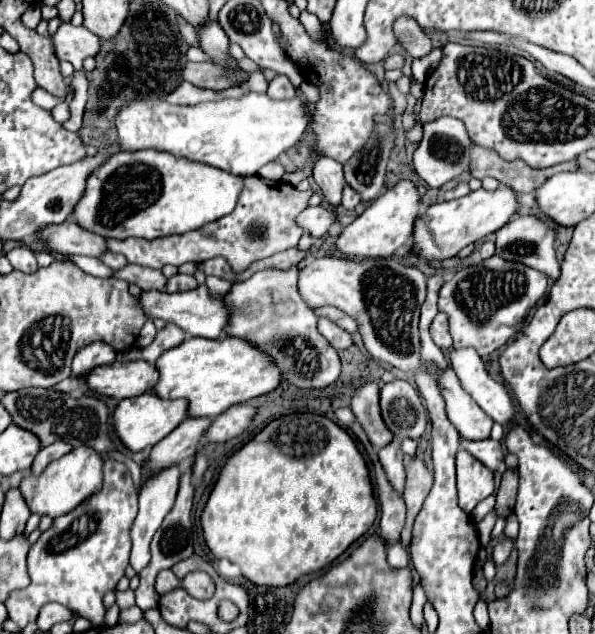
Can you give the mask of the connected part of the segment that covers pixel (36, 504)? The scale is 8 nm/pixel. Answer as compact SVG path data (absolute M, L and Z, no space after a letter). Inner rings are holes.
M74 448L60 460L54 460L38 478L22 478L20 482L20 492L32 512L38 512L40 516L62 516L80 506L88 496L96 494L100 490L104 472L102 472L104 456L96 452L94 448Z

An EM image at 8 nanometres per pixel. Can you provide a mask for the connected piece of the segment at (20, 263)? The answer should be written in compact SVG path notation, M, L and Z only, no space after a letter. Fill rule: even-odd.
M18 246L18 248L12 248L6 258L10 260L10 264L14 266L14 270L22 270L22 272L36 272L38 264L36 264L36 258L34 258L34 252L26 246Z

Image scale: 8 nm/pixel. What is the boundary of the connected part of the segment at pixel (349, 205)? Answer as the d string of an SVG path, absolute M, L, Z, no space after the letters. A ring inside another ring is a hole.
M346 186L344 188L344 196L342 196L342 206L346 210L356 210L358 204L360 204L360 196L356 196L356 192L350 186Z

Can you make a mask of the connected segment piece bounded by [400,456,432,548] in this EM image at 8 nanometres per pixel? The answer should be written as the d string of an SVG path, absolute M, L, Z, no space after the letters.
M404 456L404 466L406 466L404 500L406 500L408 516L406 516L406 526L402 530L402 536L400 536L400 544L402 544L402 548L408 548L414 518L420 512L420 508L422 508L422 504L432 488L432 472L416 456Z

